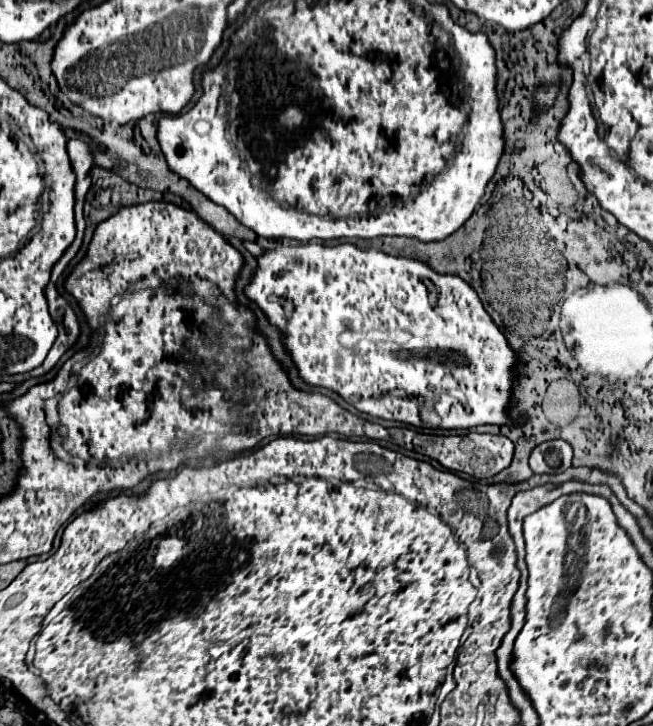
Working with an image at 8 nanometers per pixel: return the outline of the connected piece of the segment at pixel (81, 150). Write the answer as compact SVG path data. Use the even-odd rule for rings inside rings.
M71 139L67 143L67 153L73 165L73 171L79 175L87 175L89 177L89 169L93 167L93 159L87 151L87 145L81 139Z

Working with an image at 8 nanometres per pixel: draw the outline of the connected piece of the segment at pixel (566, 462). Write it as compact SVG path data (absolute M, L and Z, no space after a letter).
M553 439L537 445L531 451L529 465L533 473L561 473L571 465L571 445L563 439Z

